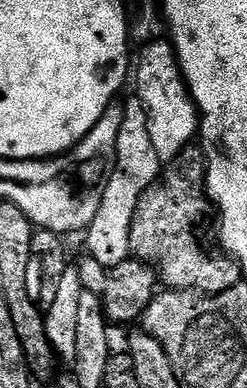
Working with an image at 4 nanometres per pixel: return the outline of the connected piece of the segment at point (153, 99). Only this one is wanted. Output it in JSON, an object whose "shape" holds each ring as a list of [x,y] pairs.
{"shape":[[[161,37],[145,44],[140,51],[138,65],[134,67],[134,91],[144,107],[148,132],[156,153],[161,164],[166,164],[195,140],[199,132],[199,111],[183,79],[171,42]]]}

